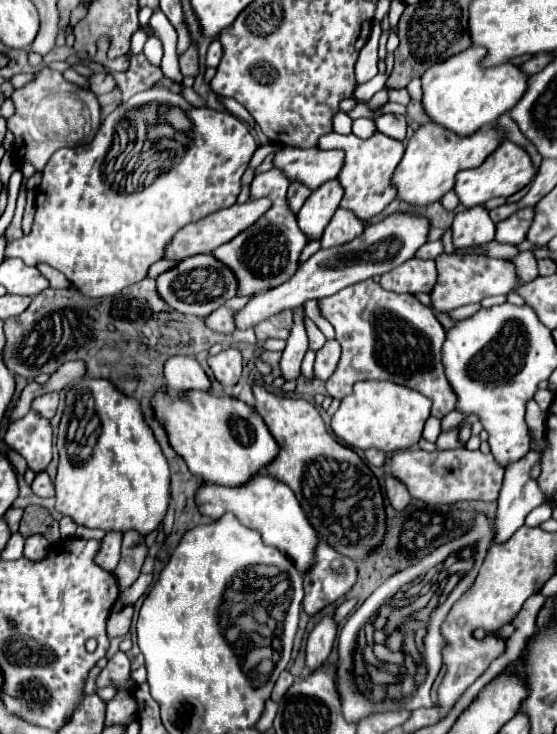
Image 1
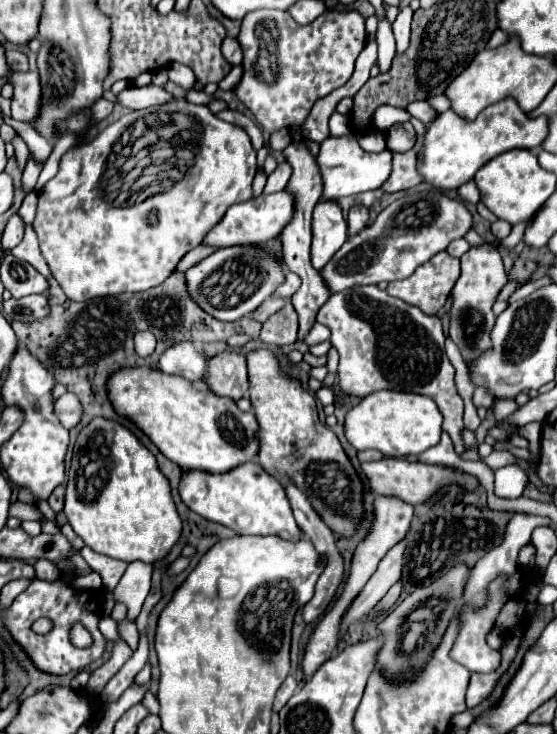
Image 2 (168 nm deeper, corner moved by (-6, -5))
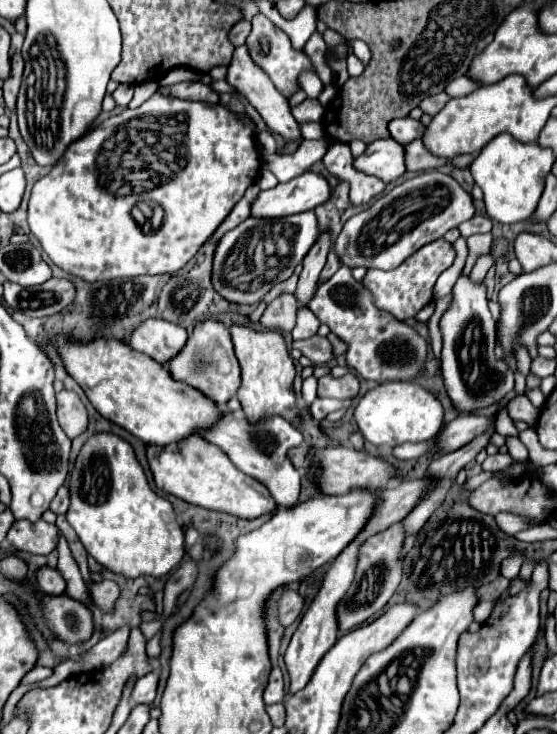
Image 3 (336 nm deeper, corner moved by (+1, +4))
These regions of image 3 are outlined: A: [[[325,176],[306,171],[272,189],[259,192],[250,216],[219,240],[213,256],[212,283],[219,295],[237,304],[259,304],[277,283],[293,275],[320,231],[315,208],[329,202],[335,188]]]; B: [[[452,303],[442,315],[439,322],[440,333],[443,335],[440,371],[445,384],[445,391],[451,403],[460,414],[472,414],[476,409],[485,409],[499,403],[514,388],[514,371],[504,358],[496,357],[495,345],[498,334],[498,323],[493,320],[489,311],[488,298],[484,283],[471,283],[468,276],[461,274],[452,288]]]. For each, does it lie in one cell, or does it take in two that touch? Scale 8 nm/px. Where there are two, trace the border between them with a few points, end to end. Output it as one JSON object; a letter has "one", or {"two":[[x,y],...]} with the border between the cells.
{"A":{"two":[[313,210],[304,210],[300,213],[275,218],[250,216]]},"B":"one"}

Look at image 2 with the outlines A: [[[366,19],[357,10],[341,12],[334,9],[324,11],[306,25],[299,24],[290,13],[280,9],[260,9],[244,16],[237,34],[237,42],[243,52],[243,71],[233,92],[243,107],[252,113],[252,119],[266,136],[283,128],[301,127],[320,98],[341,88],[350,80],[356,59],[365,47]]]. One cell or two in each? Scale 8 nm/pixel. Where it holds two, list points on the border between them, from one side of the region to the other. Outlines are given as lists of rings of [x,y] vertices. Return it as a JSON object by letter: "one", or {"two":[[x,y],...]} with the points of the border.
{"A":"one"}

